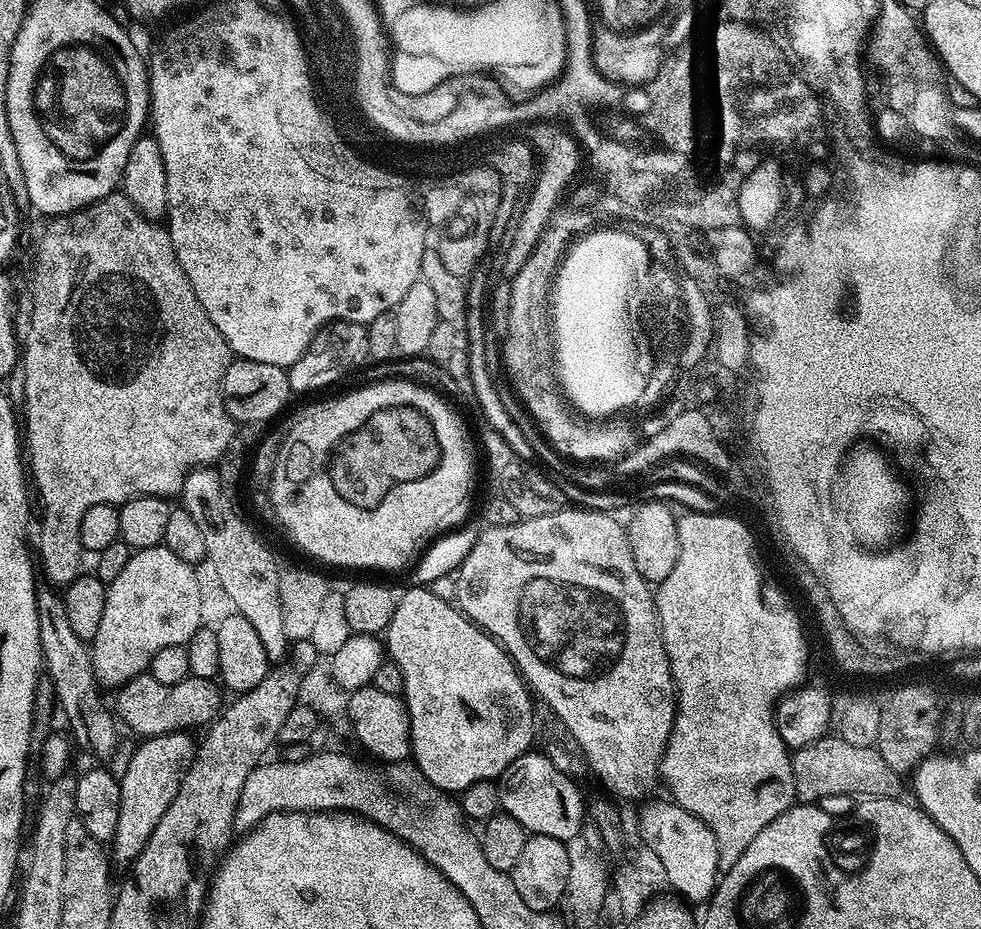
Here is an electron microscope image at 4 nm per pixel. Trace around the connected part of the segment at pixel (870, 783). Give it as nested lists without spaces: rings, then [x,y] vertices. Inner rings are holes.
[[[829,734],[823,740],[791,753],[794,790],[800,802],[824,802],[827,796],[860,796],[859,798],[886,798],[900,796],[901,773],[890,770],[875,747],[856,746],[842,737]]]

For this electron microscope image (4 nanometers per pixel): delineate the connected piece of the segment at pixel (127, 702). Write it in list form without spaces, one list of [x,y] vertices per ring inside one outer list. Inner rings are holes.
[[[144,673],[136,676],[130,683],[125,684],[117,693],[117,715],[134,732],[142,734],[141,737],[158,736],[166,732],[193,730],[201,726],[207,727],[219,715],[224,701],[218,692],[219,685],[216,680],[198,678],[189,674],[182,682],[171,686],[157,682],[153,676]]]

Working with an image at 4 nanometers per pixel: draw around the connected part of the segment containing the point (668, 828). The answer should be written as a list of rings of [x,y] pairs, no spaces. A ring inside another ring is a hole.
[[[663,799],[643,805],[642,834],[648,836],[650,850],[654,850],[654,854],[662,862],[667,883],[676,887],[685,901],[707,901],[716,886],[720,868],[720,851],[714,834],[698,818],[694,818],[694,814],[682,810],[682,806],[671,799]]]

